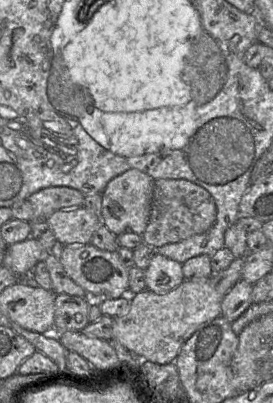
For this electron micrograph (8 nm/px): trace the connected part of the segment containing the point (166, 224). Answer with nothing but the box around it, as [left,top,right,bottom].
[142,179,216,249]

